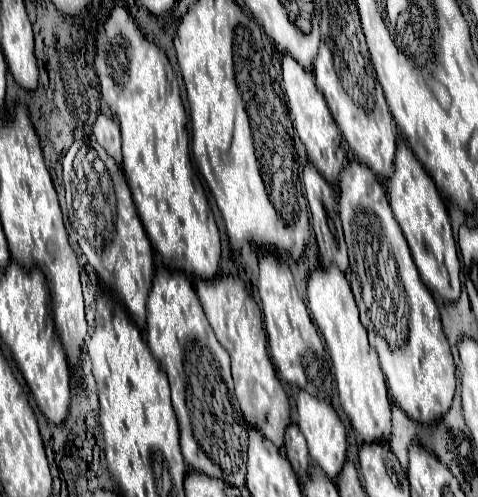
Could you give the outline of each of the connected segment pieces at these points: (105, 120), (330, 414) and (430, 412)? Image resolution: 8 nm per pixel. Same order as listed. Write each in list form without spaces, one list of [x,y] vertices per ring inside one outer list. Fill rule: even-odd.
[[[98,115],[94,123],[94,139],[104,147],[104,151],[120,165],[122,163],[122,143],[120,143],[120,127],[106,115]]]
[[[306,391],[298,393],[296,407],[298,407],[296,425],[302,431],[302,435],[306,437],[310,457],[320,465],[320,469],[326,473],[326,477],[336,479],[340,475],[340,471],[342,471],[344,461],[346,461],[346,429],[344,429],[342,421],[338,419],[336,411],[332,409],[332,405],[328,401],[316,399],[314,395],[310,395]]]
[[[352,159],[346,163],[340,175],[340,219],[344,227],[344,237],[348,243],[350,255],[350,285],[360,309],[360,321],[368,331],[368,341],[376,349],[380,367],[386,377],[390,399],[412,419],[424,425],[438,421],[442,415],[448,413],[454,397],[456,377],[454,377],[454,359],[446,341],[446,335],[440,325],[440,313],[436,307],[434,297],[420,281],[420,275],[414,267],[408,243],[392,215],[388,205],[388,197],[378,183],[376,175],[366,169],[366,165]]]

